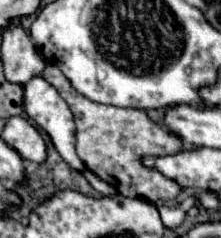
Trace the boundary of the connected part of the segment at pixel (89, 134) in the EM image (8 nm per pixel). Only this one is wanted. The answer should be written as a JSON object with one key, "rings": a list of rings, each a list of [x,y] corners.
{"rings":[[[46,65],[42,77],[56,87],[56,91],[72,109],[76,119],[76,151],[92,173],[110,183],[120,195],[132,199],[144,197],[146,201],[170,201],[180,193],[178,183],[162,177],[158,171],[142,167],[140,163],[140,157],[144,155],[170,155],[182,151],[184,143],[178,137],[166,133],[164,127],[158,127],[140,109],[126,109],[90,101],[70,85],[66,75],[56,65]]]}

